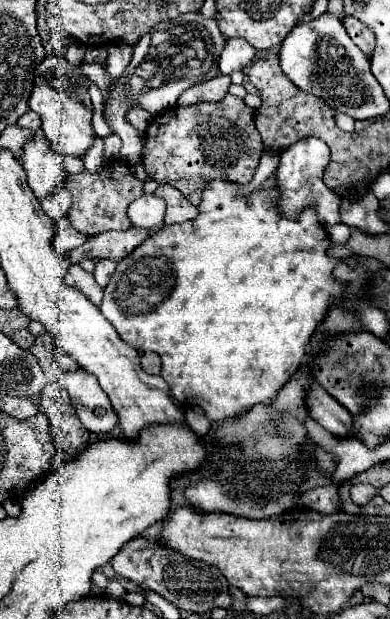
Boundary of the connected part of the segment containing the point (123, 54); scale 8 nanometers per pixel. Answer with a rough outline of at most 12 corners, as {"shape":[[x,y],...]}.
{"shape":[[127,43],[108,47],[105,71],[111,85],[127,69],[133,47]]}

